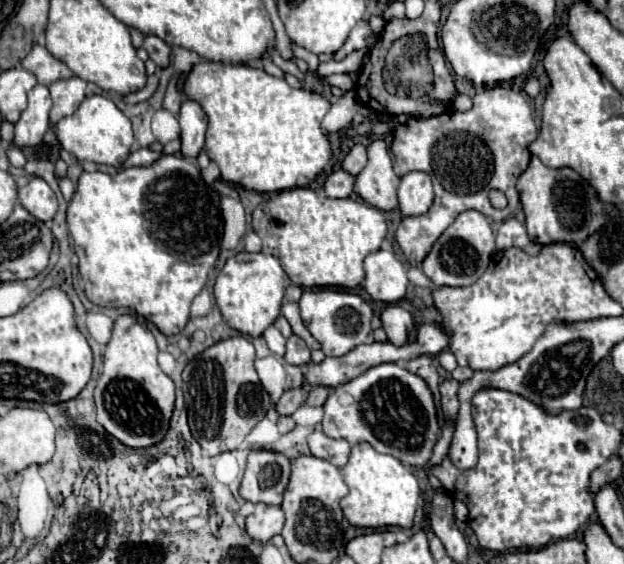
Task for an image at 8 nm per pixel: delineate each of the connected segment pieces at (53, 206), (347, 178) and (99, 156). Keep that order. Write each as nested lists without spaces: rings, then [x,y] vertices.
[[[33,177],[19,189],[19,203],[41,221],[51,221],[57,213],[57,197],[53,189],[39,177]]]
[[[343,169],[331,173],[325,181],[325,195],[327,197],[333,197],[333,199],[345,199],[345,197],[351,197],[353,193],[353,187],[355,187],[355,177]]]
[[[103,95],[85,97],[85,101],[79,105],[79,109],[73,115],[63,117],[55,125],[55,133],[57,133],[61,147],[67,153],[75,155],[79,161],[105,163],[113,167],[121,165],[127,159],[131,143],[133,143],[131,121],[117,109],[117,105],[111,99]]]

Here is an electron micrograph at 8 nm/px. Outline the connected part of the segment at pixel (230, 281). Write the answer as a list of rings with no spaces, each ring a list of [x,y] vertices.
[[[237,253],[227,259],[225,267],[217,275],[215,301],[229,327],[259,337],[277,319],[287,283],[289,279],[277,257],[265,253]]]

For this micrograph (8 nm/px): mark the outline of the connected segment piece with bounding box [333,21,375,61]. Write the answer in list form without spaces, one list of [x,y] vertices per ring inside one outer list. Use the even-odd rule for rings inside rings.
[[[359,21],[359,23],[355,25],[355,29],[351,31],[349,39],[345,41],[345,45],[333,55],[333,59],[335,59],[335,61],[343,61],[349,53],[353,53],[355,49],[361,49],[361,47],[365,47],[365,45],[369,45],[369,43],[375,43],[375,37],[371,35],[367,21]]]

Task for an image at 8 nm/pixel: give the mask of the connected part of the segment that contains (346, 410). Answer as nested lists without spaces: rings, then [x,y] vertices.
[[[397,363],[367,369],[363,377],[337,385],[325,401],[323,433],[347,439],[351,445],[367,441],[379,453],[397,457],[405,465],[425,467],[437,443],[439,423],[427,383]]]

